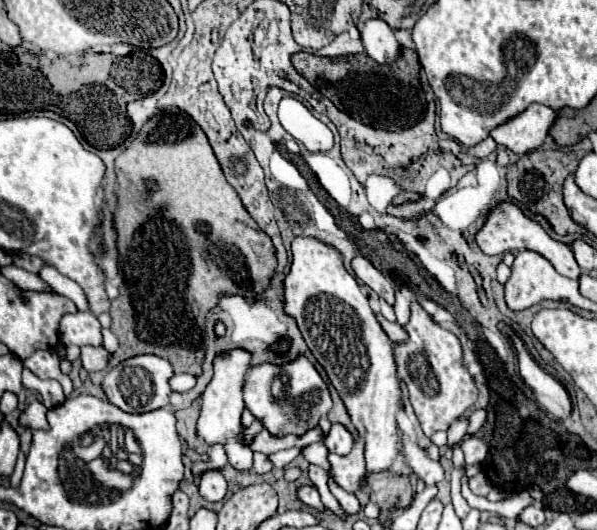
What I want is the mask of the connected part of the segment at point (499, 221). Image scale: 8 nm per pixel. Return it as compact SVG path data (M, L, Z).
M501 203L499 207L495 207L495 209L489 213L485 227L477 233L477 245L479 245L481 251L487 253L487 255L503 255L505 251L513 251L513 249L517 249L517 251L529 249L529 251L535 251L535 253L543 255L547 261L551 261L551 265L553 265L561 275L565 275L565 277L569 277L569 279L575 279L575 281L577 281L579 275L581 275L581 267L577 265L571 247L569 247L569 245L563 245L563 243L559 243L559 241L555 241L555 239L551 239L551 237L543 231L543 227L541 227L539 223L527 219L527 217L523 215L523 211L517 209L513 203Z

